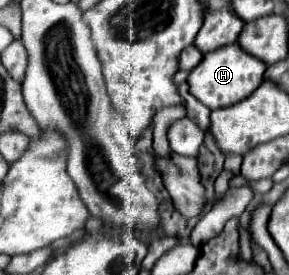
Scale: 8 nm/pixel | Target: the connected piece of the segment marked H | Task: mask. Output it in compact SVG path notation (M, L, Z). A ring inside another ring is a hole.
M224 46L220 50L204 54L200 64L188 74L188 90L194 98L198 98L210 110L232 106L244 98L248 98L260 84L266 64L250 54L246 54L240 46Z

